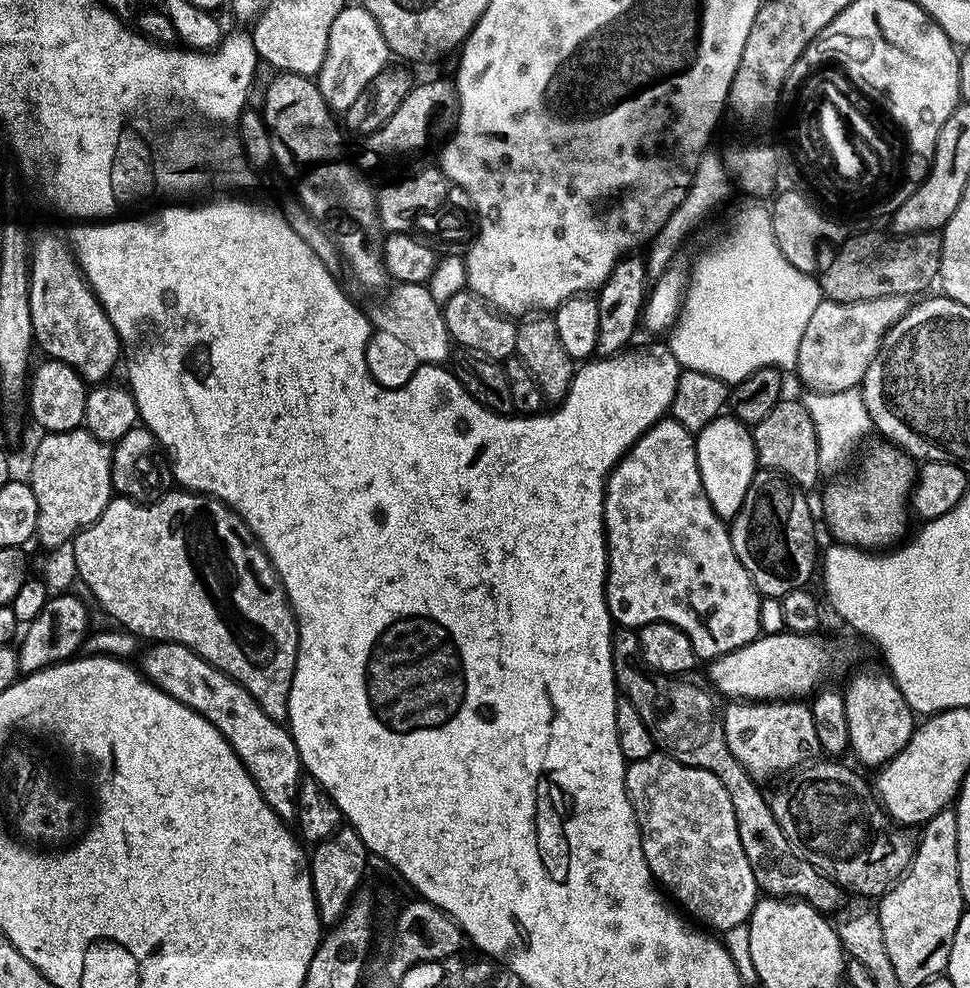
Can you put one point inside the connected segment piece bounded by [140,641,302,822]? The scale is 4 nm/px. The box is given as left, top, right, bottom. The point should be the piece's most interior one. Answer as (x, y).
(265, 746)

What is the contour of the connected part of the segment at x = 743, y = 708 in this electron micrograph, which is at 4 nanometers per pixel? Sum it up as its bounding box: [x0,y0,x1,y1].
[723,702,821,782]

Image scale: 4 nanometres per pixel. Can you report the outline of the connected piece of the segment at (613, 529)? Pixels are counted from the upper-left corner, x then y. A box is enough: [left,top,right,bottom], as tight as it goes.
[604,418,762,662]

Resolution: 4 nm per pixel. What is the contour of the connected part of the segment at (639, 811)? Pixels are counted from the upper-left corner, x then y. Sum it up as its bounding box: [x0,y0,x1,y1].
[624,750,758,934]

